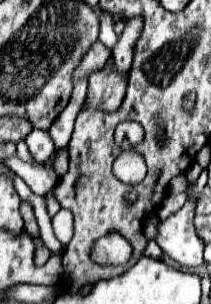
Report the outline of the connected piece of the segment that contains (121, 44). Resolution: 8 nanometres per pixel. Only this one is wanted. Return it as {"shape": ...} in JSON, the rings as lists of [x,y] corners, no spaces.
{"shape":[[[133,18],[133,32],[129,32],[129,28],[119,36],[117,44],[113,46],[113,58],[115,58],[115,66],[119,72],[127,72],[131,68],[131,54],[135,48],[135,38],[139,38],[139,30],[143,30],[143,18]]]}

